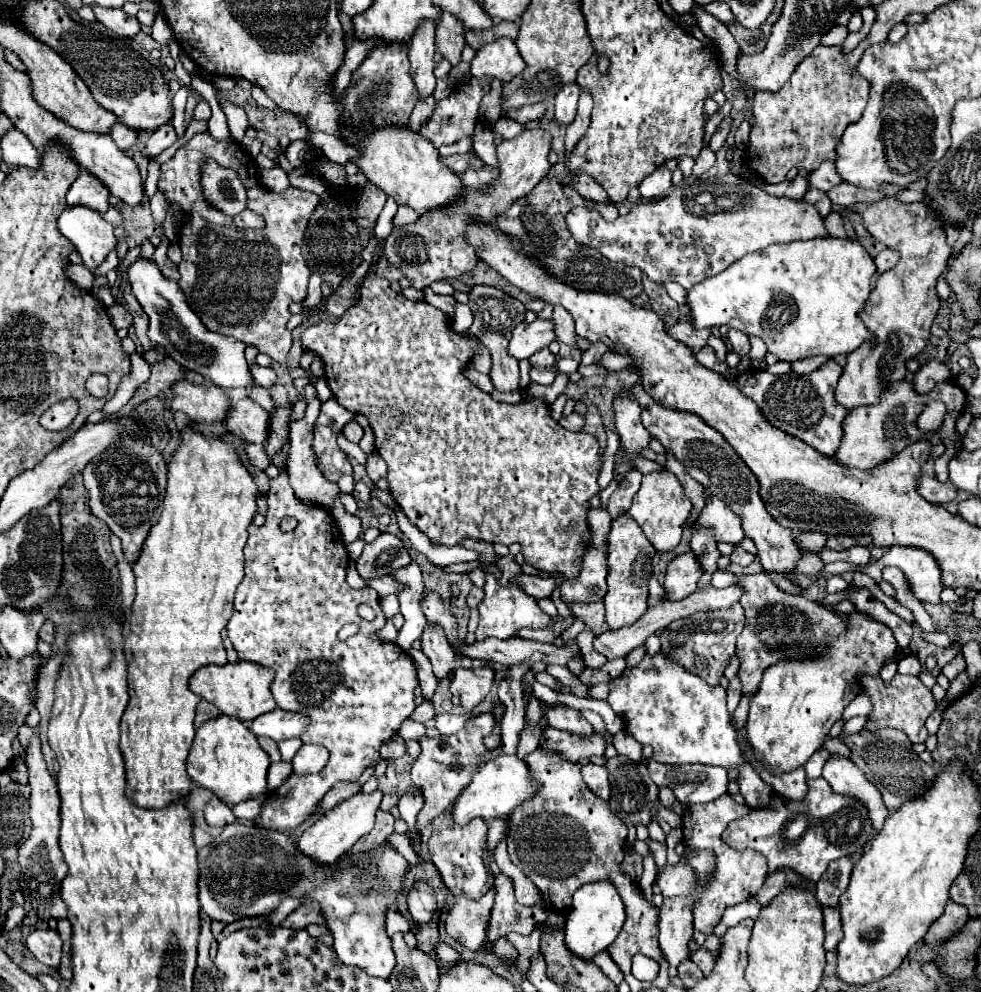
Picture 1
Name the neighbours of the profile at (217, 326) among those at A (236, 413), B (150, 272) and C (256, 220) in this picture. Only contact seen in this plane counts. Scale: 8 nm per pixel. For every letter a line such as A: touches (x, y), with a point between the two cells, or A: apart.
A: apart
B: touches (202, 322)
C: touches (251, 229)

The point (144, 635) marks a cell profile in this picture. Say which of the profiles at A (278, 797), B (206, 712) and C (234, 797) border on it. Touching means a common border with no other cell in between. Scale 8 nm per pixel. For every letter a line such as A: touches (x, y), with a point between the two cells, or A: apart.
A: touches (242, 577)
B: touches (194, 713)
C: touches (187, 756)

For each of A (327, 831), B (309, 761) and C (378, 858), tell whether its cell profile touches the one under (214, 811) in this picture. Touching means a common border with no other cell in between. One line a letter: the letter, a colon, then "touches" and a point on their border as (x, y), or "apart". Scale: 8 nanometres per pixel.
A: apart
B: apart
C: touches (229, 824)

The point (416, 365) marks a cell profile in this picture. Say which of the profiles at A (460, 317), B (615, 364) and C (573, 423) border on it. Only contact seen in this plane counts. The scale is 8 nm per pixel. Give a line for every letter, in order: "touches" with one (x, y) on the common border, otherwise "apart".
A: touches (454, 329)
B: apart
C: touches (568, 429)

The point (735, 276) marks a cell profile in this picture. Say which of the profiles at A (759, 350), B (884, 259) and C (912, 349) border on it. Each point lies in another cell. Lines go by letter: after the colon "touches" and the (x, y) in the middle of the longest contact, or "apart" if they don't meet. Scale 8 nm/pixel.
A: touches (761, 339)
B: touches (875, 267)
C: touches (862, 320)

